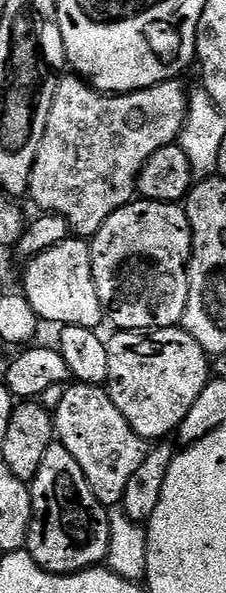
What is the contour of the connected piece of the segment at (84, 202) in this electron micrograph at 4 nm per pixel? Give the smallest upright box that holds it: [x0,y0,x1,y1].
[28,75,189,239]

